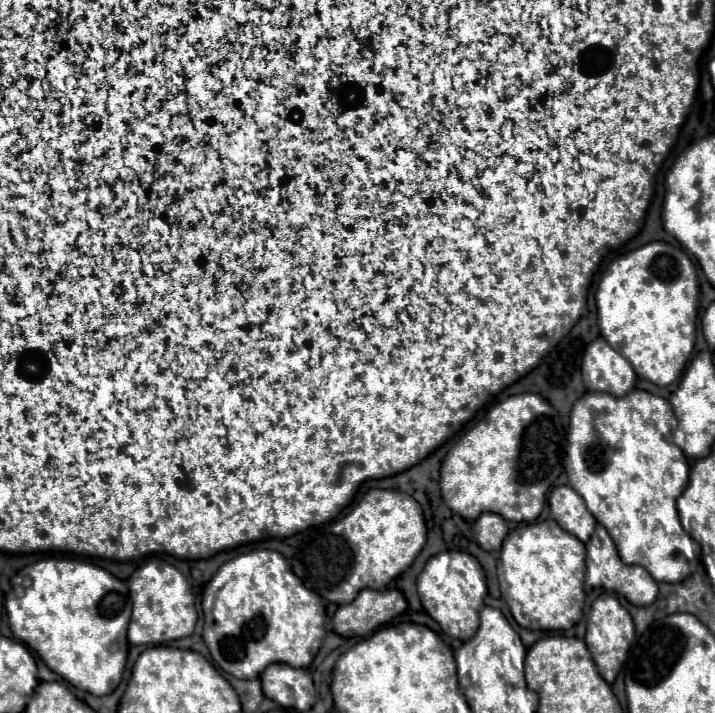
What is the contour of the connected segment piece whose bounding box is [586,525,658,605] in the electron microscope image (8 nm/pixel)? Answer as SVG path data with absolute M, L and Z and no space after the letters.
M596 525L590 541L586 543L588 555L586 555L586 585L588 587L604 587L608 591L614 591L622 597L626 597L632 605L650 605L658 595L658 585L652 579L652 575L638 565L624 565L618 557L618 551L608 535L608 531L602 525Z

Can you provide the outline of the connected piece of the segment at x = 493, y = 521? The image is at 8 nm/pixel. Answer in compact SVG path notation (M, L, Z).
M480 515L474 523L474 537L484 551L500 551L508 533L508 523L500 515Z

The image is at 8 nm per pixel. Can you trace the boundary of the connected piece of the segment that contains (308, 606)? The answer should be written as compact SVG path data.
M256 549L224 563L204 589L202 611L204 611L204 643L208 645L214 663L222 671L238 679L258 679L260 673L270 663L308 667L326 635L324 601L318 595L314 595L314 591L306 589L304 583L290 571L290 565L286 563L284 555L270 549Z

